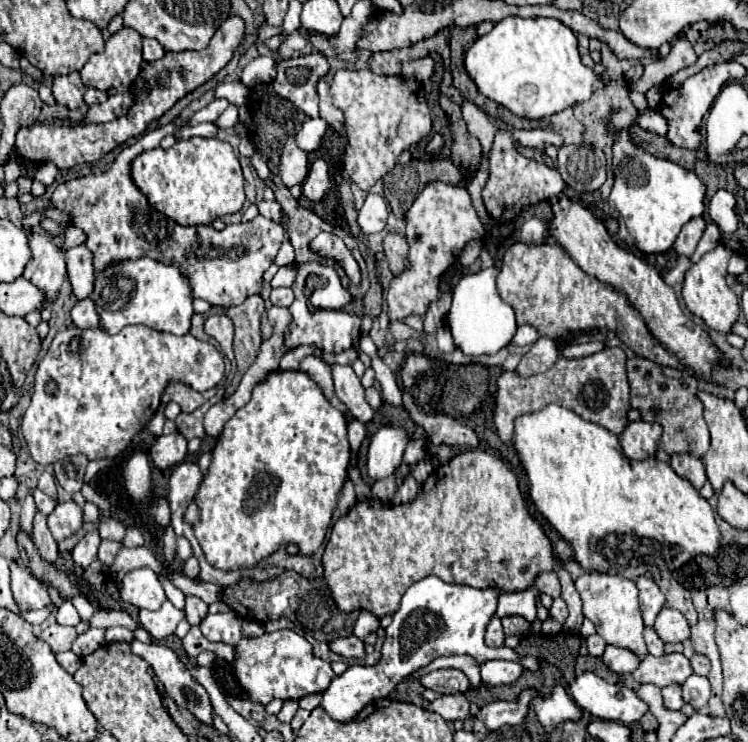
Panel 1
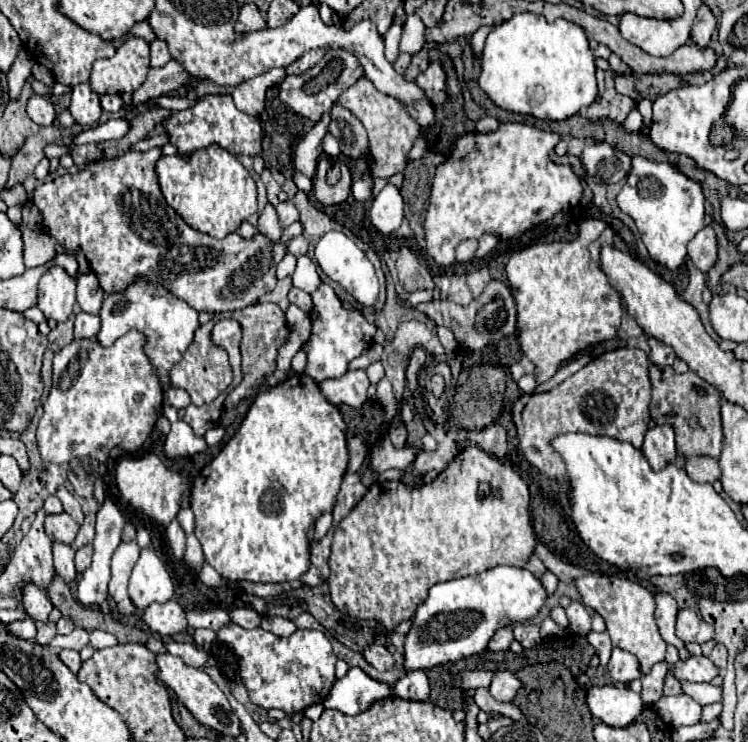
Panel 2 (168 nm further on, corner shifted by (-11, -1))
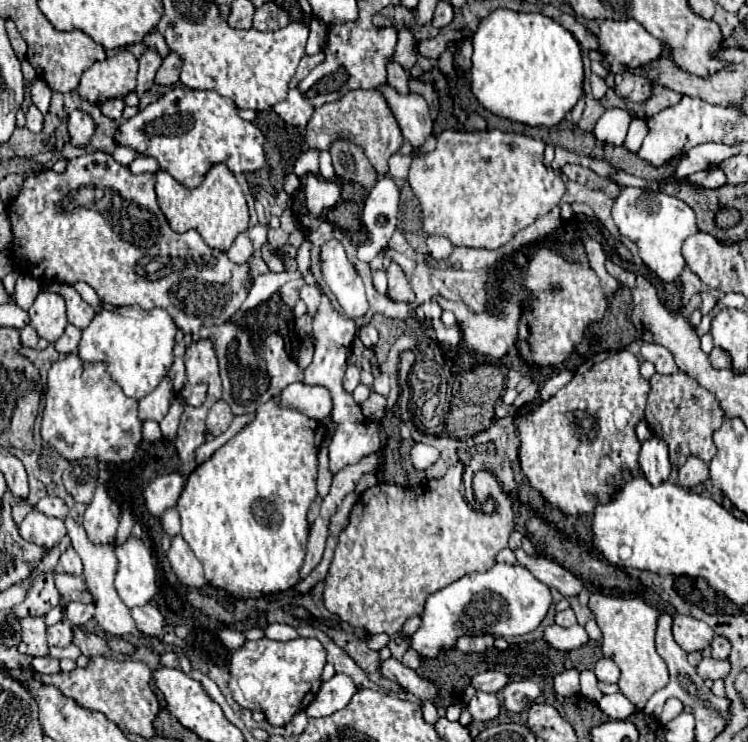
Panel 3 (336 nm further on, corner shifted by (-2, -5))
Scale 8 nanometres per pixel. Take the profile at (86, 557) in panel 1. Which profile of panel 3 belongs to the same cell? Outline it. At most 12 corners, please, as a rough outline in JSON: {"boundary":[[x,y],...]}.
{"boundary":[[68,548],[58,562],[66,574],[82,576],[82,560]]}

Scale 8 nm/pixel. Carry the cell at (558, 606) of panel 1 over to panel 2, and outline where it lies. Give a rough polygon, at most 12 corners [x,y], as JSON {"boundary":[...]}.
{"boundary":[[571,602],[569,626],[583,636],[591,630],[591,616],[581,602]]}

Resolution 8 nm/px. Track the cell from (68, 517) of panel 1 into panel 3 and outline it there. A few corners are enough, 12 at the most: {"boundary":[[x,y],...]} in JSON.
{"boundary":[[32,510],[24,540],[50,550],[66,536],[62,520]]}

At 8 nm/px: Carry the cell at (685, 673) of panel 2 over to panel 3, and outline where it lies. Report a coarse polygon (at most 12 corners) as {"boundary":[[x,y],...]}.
{"boundary":[[702,658],[696,666],[704,680],[726,678],[728,660]]}

